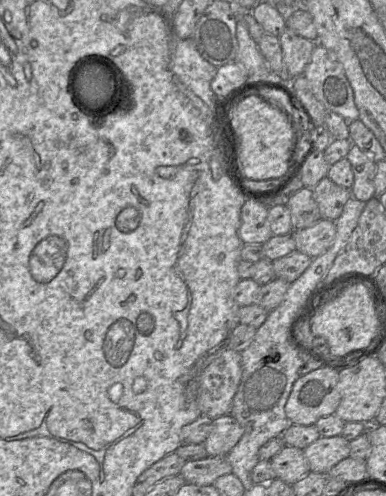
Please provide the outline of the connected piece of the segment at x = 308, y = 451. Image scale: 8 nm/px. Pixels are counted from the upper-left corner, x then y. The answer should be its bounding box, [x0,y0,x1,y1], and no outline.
[304,435,350,474]

